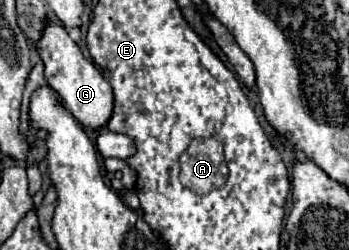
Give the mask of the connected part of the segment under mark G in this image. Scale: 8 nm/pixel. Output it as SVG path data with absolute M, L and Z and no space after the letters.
M49 23L45 27L43 39L39 41L39 55L45 63L45 79L47 83L61 95L65 107L71 111L71 115L81 123L83 129L101 131L107 127L107 121L113 113L113 89L103 79L101 71L89 63L77 43L67 35L63 25Z

